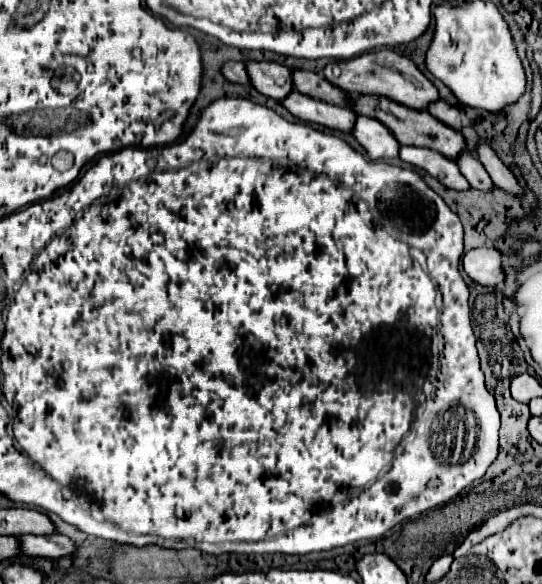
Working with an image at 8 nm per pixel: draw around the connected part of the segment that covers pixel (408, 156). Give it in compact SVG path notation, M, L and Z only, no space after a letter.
M402 146L400 150L400 160L406 164L412 164L420 170L426 170L430 176L434 176L440 184L452 190L470 190L470 184L464 180L458 164L438 152L432 152L428 148L412 148L412 146Z

